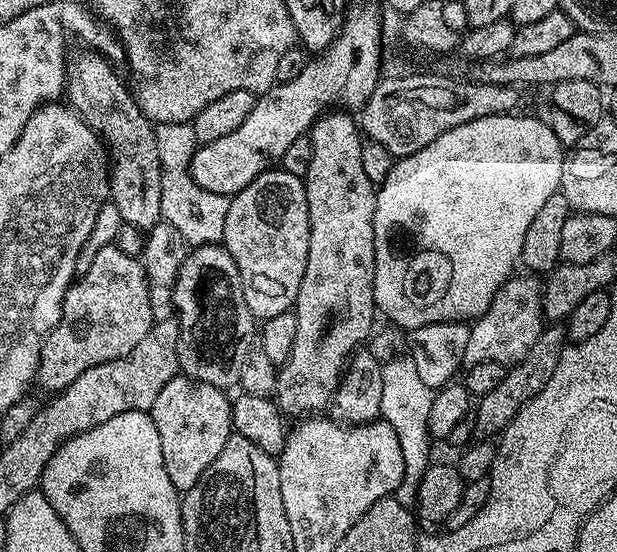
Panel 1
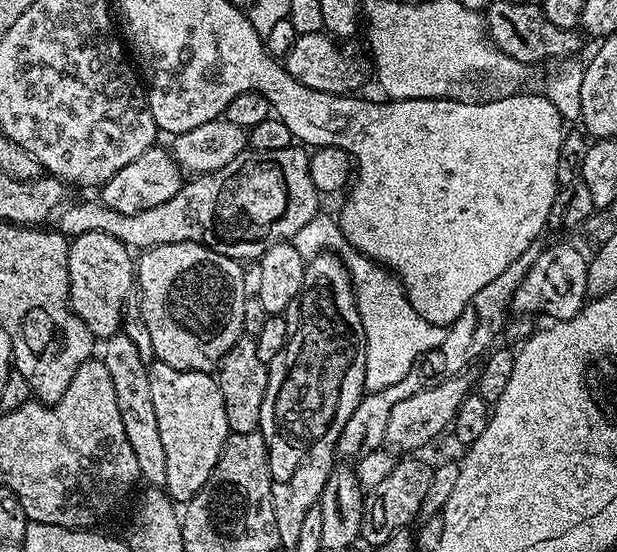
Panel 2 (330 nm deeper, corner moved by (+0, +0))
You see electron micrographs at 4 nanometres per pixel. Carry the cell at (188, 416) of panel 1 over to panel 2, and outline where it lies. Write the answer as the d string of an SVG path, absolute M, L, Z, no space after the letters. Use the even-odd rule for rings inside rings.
M158 359L148 364L148 377L150 395L154 397L154 414L158 417L158 434L166 450L166 482L162 488L171 500L183 506L194 498L194 494L198 494L198 490L202 490L202 486L206 486L230 435L226 422L226 406L222 402L222 390L215 375L174 370L174 366L166 366Z

